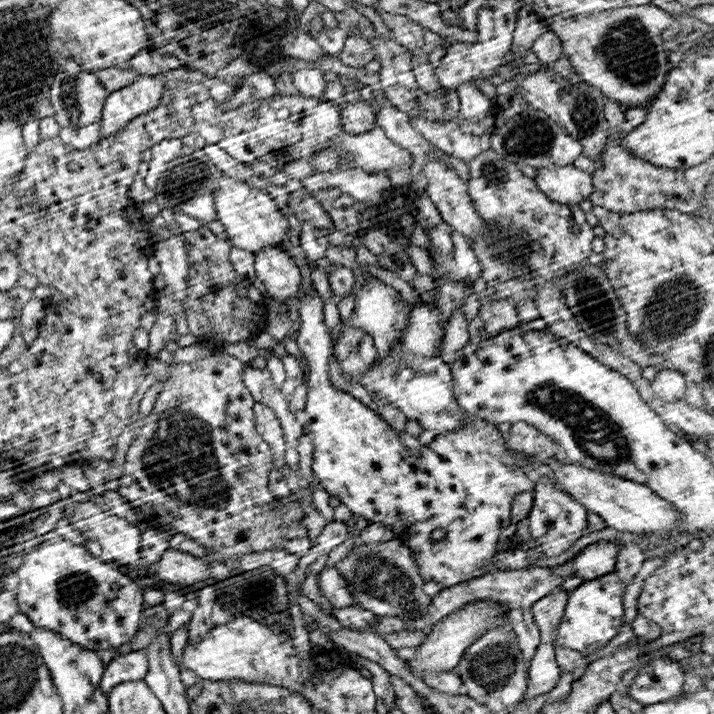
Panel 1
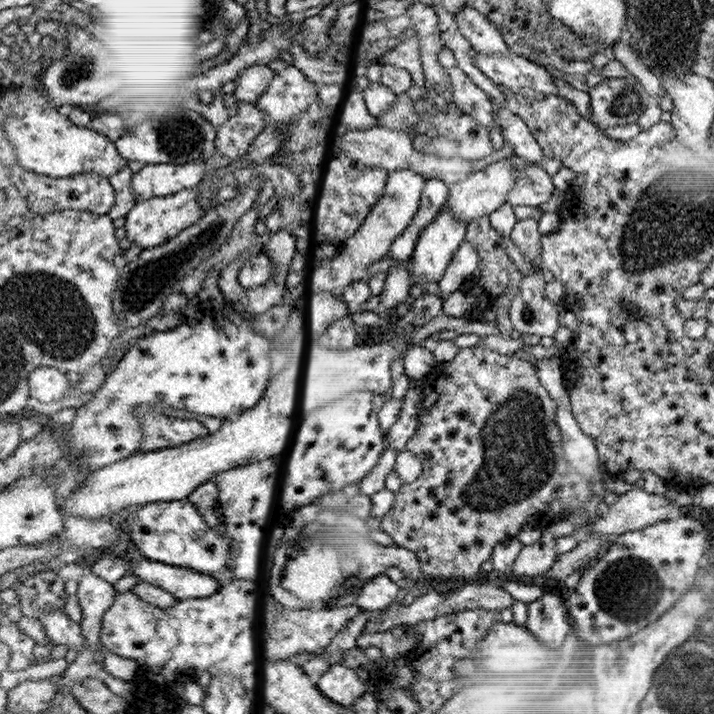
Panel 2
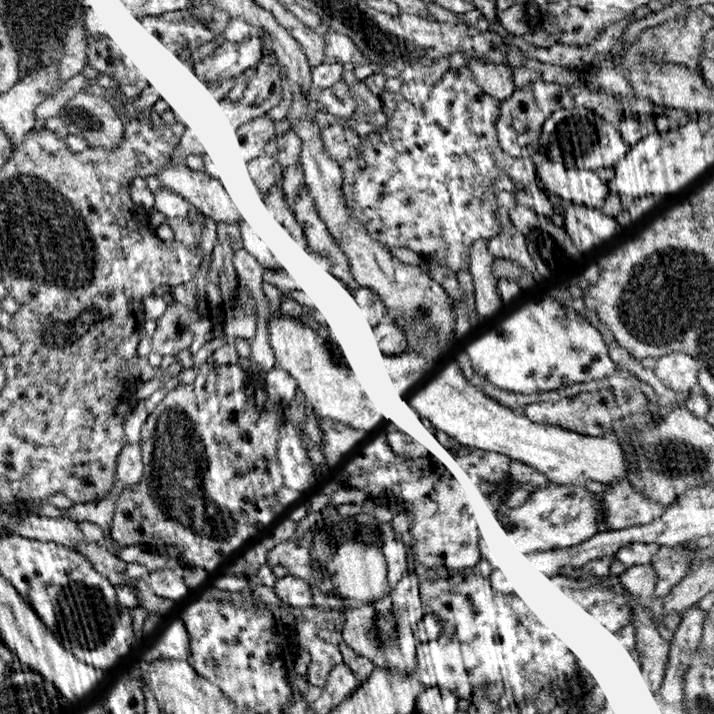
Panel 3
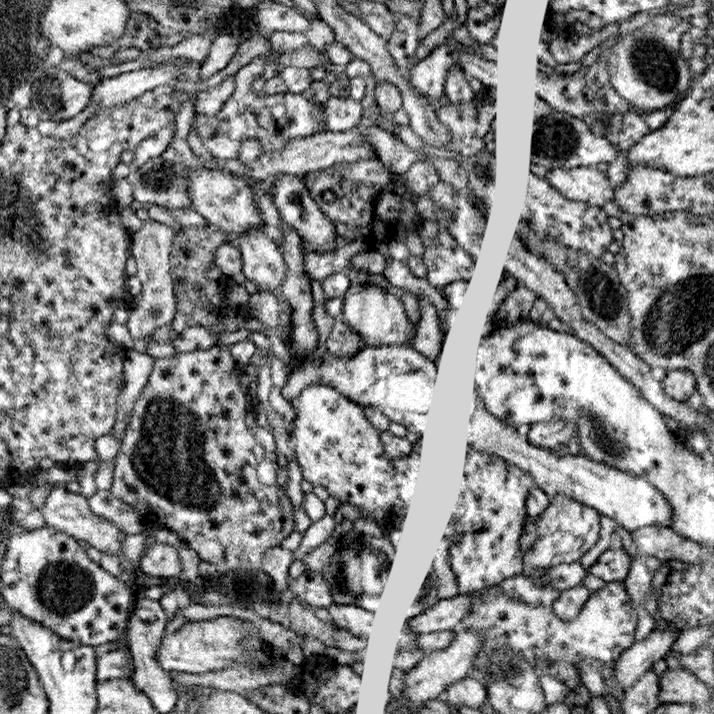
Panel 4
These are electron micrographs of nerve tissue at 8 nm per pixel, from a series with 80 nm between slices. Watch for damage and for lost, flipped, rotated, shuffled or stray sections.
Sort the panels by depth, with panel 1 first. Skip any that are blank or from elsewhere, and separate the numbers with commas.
1, 4, 2, 3

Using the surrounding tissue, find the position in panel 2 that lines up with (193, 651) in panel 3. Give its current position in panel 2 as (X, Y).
(488, 657)

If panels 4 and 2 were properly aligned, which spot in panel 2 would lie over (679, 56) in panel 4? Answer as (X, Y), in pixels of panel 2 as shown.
(60, 53)

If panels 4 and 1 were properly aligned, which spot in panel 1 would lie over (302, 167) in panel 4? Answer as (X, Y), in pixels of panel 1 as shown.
(312, 169)

